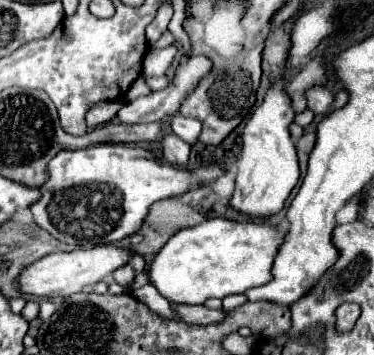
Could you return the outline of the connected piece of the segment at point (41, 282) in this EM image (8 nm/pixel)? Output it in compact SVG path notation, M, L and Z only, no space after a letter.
M101 244L93 248L79 248L73 252L59 252L49 254L29 266L19 276L19 290L21 294L33 294L33 296L71 296L75 292L81 292L85 286L91 286L95 282L101 282L105 276L113 274L119 266L125 266L135 252L127 248L119 248L115 244Z

